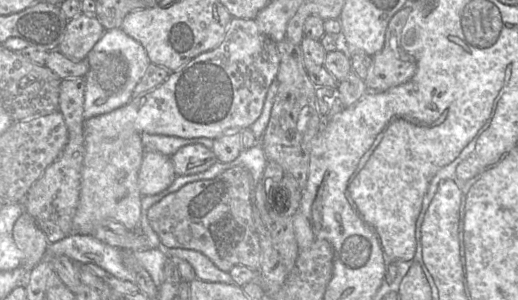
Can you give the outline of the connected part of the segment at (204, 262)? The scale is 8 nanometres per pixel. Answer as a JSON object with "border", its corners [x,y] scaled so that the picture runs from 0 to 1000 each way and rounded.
{"border":[[[315,817],[307,820],[307,833],[326,863],[346,863],[363,873],[371,887],[378,927],[388,937],[409,943],[452,943],[440,907],[423,897],[400,853],[384,837],[328,827]]]}

